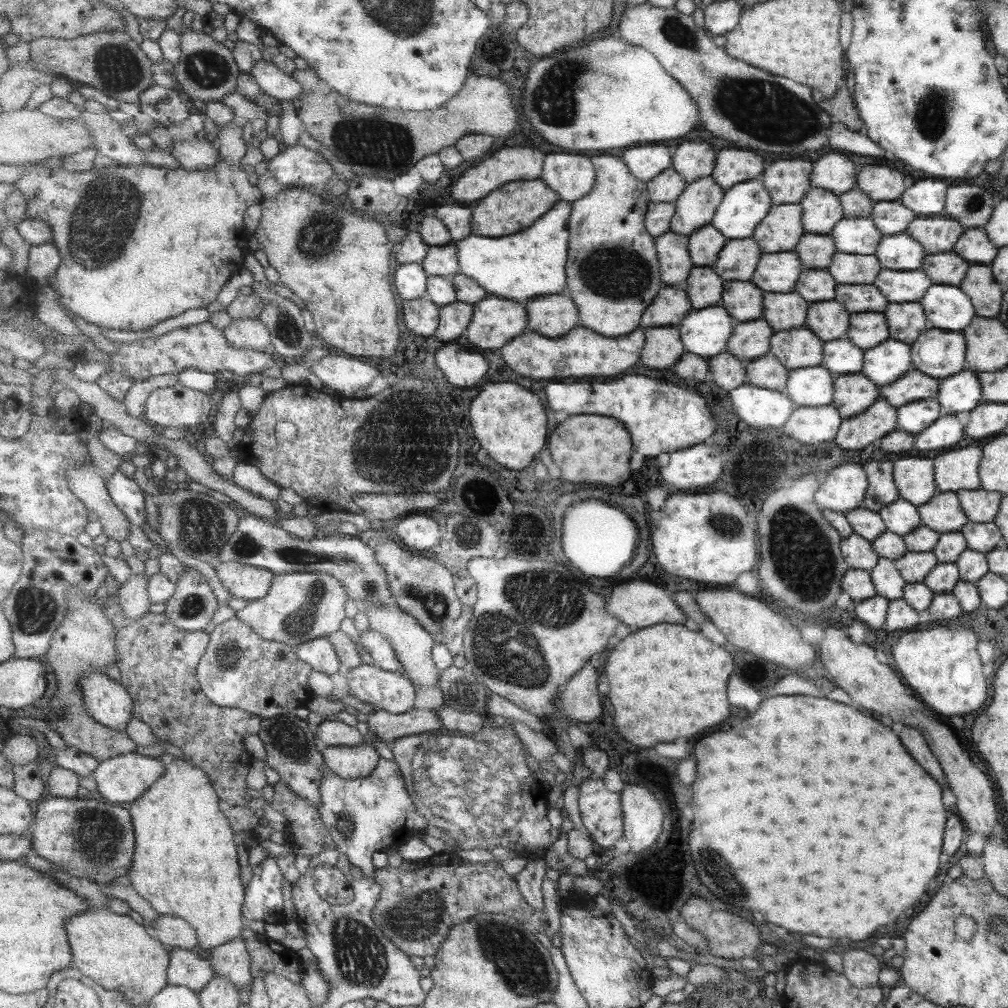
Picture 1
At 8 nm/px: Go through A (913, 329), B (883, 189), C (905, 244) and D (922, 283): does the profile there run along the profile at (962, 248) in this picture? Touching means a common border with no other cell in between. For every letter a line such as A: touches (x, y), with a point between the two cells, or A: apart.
A: apart
B: apart
C: apart
D: apart

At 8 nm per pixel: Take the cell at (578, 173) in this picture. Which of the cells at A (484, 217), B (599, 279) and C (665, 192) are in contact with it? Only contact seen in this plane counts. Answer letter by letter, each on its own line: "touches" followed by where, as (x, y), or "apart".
A: touches (551, 187)
B: touches (595, 180)
C: apart

